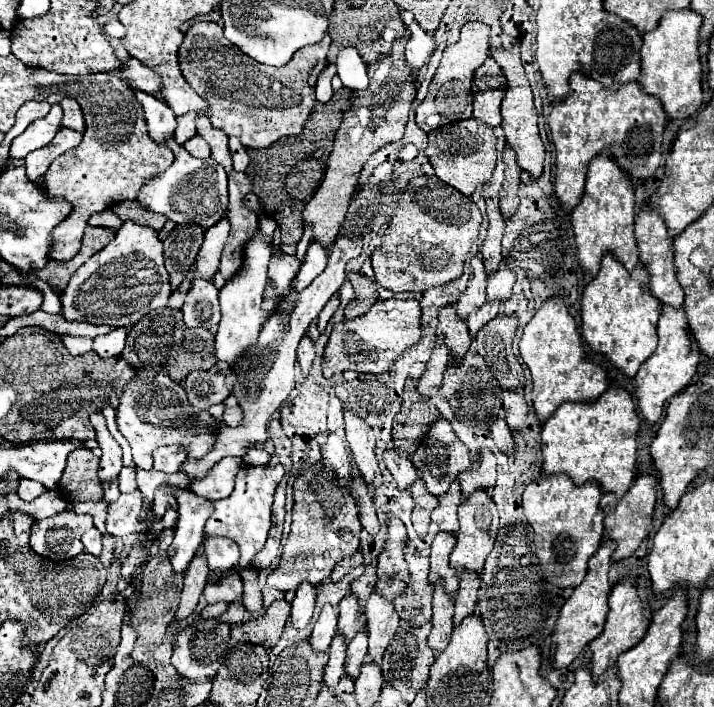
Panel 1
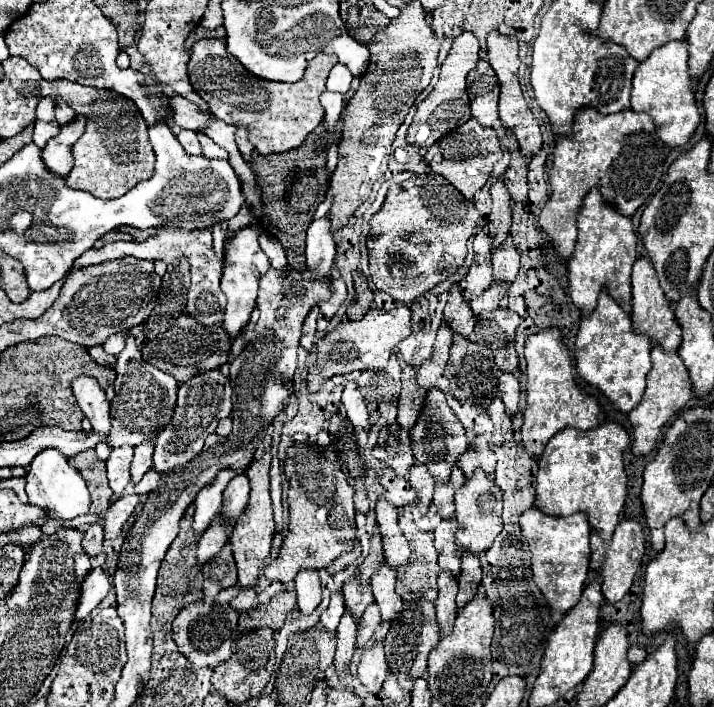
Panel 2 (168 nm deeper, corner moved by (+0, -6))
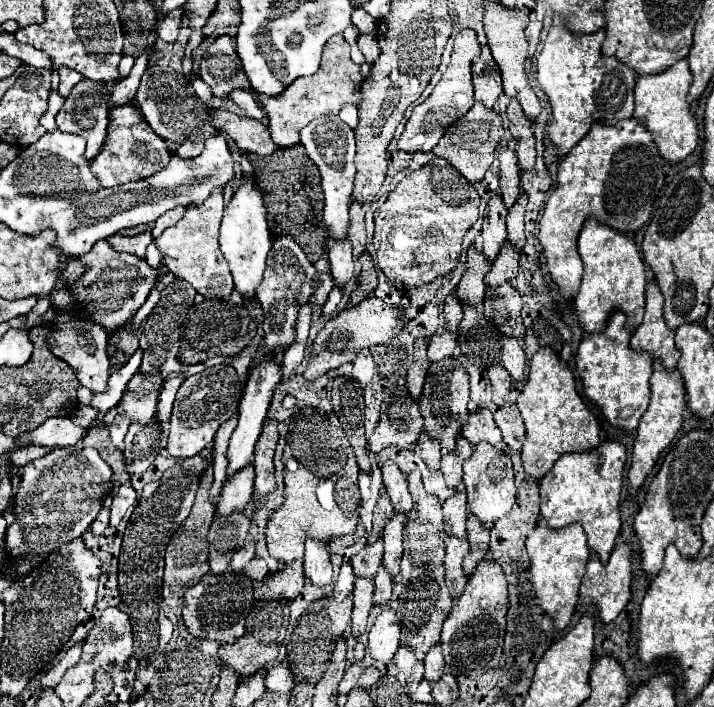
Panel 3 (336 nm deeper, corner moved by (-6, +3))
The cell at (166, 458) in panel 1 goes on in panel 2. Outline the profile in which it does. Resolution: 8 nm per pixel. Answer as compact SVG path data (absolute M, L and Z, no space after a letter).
M218 369L198 373L190 381L182 383L180 389L178 389L178 403L176 403L176 409L174 409L174 419L156 437L154 469L158 473L166 473L170 469L182 467L192 457L196 457L202 451L202 445L204 445L204 441L210 433L210 427L212 427L212 433L214 433L218 421L230 415L230 411L232 411L230 397L232 397L230 383Z

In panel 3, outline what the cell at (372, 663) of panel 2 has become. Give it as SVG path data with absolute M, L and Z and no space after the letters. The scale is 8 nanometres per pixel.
M382 608L374 626L368 632L368 646L372 658L380 664L388 664L394 658L394 652L400 644L400 620L396 618L394 610Z

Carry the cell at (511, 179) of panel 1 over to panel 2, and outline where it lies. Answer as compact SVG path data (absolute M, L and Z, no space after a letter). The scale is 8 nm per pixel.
M512 135L506 137L506 149L510 151L512 159L510 159L510 165L506 169L506 173L502 175L504 179L504 185L510 193L510 199L514 203L522 203L526 199L526 193L528 193L528 185L526 185L526 171L528 171L528 161L526 157L520 155L518 151L518 143Z

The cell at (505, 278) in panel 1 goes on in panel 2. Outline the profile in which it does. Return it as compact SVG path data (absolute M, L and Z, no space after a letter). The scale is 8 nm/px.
M508 237L492 255L492 277L496 283L514 283L520 269L520 255Z

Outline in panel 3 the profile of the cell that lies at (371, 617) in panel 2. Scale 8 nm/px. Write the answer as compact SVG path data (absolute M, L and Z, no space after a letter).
M382 566L374 578L376 582L376 592L374 592L374 604L378 604L380 608L388 606L388 600L390 600L390 594L392 594L392 576L390 572Z

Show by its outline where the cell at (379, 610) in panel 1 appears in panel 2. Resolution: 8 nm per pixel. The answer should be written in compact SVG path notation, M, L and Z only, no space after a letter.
M382 565L370 581L376 605L378 605L384 621L394 621L402 607L402 601L394 591L394 583L396 583L396 573L390 571L386 565Z

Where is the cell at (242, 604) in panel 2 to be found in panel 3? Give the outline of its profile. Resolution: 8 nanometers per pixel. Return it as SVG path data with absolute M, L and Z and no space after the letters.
M254 556L254 558L248 562L246 572L248 572L248 576L250 576L252 580L260 580L260 578L264 578L264 576L268 574L268 568L266 568L266 562L264 562L262 558Z

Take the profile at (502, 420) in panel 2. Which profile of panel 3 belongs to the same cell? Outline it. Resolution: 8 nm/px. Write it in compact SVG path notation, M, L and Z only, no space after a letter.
M498 362L490 366L490 382L492 386L492 400L498 406L505 403L504 397L512 390L512 378L506 368Z

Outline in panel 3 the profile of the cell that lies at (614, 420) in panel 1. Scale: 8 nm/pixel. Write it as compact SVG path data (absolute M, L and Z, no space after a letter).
M602 442L588 454L562 456L540 480L540 518L554 530L572 522L582 524L588 538L588 548L600 558L602 564L608 562L620 532L620 492L624 464L626 448L618 442Z

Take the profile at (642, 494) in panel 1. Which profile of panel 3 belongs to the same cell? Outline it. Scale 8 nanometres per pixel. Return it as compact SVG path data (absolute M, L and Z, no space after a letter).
M618 544L608 560L608 564L600 564L600 560L592 554L588 566L586 566L586 574L582 576L582 584L580 584L580 600L584 598L592 598L590 604L598 608L598 616L600 622L610 624L620 612L622 608L628 604L630 600L630 580L632 580L632 568L630 568L630 556L632 556L632 548L628 544Z

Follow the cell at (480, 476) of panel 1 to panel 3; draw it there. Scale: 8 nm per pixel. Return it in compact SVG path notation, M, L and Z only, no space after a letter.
M478 408L476 412L472 412L470 414L470 418L466 418L468 422L464 424L464 438L472 444L472 446L476 446L478 442L482 442L482 440L486 440L486 442L490 442L490 444L494 444L494 446L500 446L500 442L502 442L502 436L500 436L500 428L496 426L496 422L494 422L494 418L492 418L492 412L488 410L488 408Z

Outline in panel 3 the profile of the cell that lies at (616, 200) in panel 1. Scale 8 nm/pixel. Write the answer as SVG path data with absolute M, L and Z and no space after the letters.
M594 218L588 220L578 238L578 252L584 262L584 276L580 284L580 292L574 300L574 308L578 312L578 322L586 334L598 334L604 330L608 316L614 310L626 314L626 328L634 334L634 328L640 326L644 316L646 302L646 272L636 242L620 234Z

